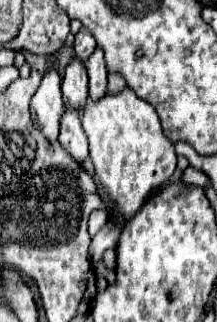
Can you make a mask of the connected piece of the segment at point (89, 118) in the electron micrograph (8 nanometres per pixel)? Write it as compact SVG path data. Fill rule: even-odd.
M124 88L118 94L106 94L100 100L88 100L82 108L82 126L90 142L90 158L100 182L116 200L116 210L132 218L152 190L164 186L176 170L174 144L164 136L156 110L136 98L134 90Z

